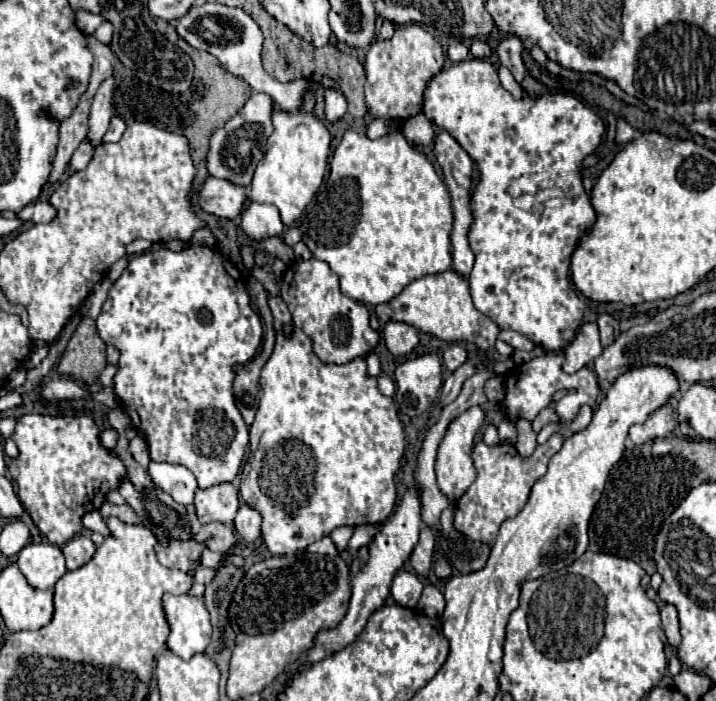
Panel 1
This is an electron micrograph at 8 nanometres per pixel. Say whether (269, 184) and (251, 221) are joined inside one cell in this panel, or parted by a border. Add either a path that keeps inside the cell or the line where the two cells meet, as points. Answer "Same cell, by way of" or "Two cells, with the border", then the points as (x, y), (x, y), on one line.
Two cells, with the border (249, 200), (255, 201), (256, 203), (270, 204), (276, 207), (276, 209), (280, 212), (282, 223), (285, 225), (286, 229)

